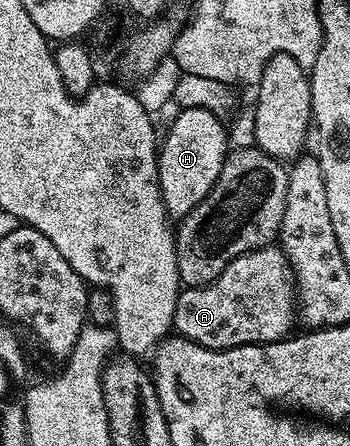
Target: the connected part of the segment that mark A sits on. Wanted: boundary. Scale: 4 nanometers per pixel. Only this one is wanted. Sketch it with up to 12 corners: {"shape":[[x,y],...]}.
{"shape":[[278,245],[184,286],[178,334],[214,351],[276,343],[297,323]]}

